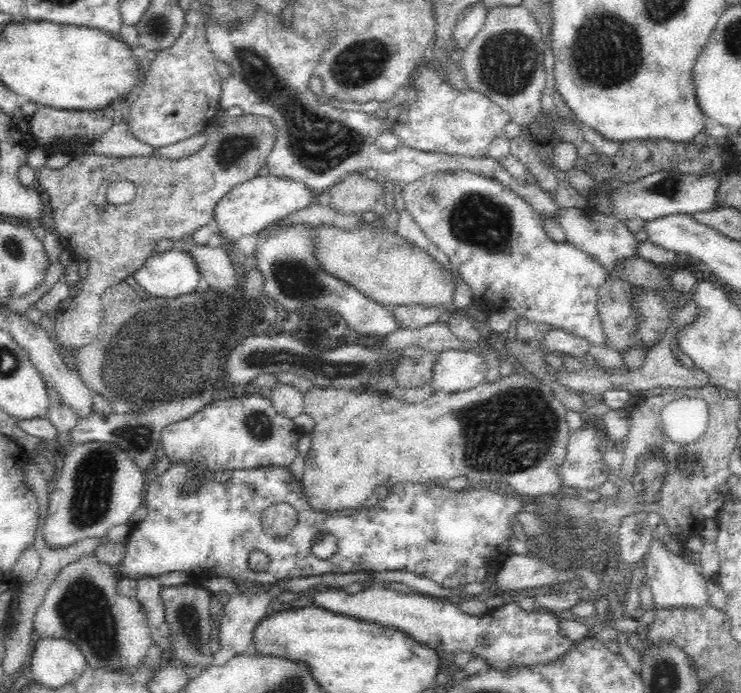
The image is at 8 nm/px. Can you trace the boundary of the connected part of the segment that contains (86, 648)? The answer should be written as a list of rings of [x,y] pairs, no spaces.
[[[82,552],[74,562],[64,564],[48,586],[32,618],[36,635],[71,640],[90,667],[106,667],[110,671],[138,667],[152,641],[139,600],[118,594],[118,580],[126,577],[129,578],[121,573],[118,564],[106,564]]]

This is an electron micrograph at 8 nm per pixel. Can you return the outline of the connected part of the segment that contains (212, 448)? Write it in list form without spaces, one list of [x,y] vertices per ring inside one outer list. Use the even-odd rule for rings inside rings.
[[[267,392],[246,395],[241,398],[222,397],[178,422],[165,426],[160,432],[160,446],[171,462],[188,467],[182,482],[180,495],[197,493],[218,473],[246,470],[262,466],[290,466],[297,456],[297,440],[302,428],[291,418],[278,414],[272,406]],[[230,398],[230,400],[226,400]]]

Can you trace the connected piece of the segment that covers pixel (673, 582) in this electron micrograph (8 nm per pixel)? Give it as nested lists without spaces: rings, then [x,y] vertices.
[[[664,527],[652,530],[648,551],[648,564],[645,568],[646,584],[651,587],[653,601],[657,608],[666,606],[704,606],[709,596],[704,585],[699,563],[696,559],[686,560],[682,553],[671,551],[666,546],[668,536]]]

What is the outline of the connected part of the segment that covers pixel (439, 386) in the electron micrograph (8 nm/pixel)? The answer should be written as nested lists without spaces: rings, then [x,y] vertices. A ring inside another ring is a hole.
[[[448,349],[437,356],[431,385],[433,390],[458,392],[478,386],[485,375],[486,364],[482,355]]]

